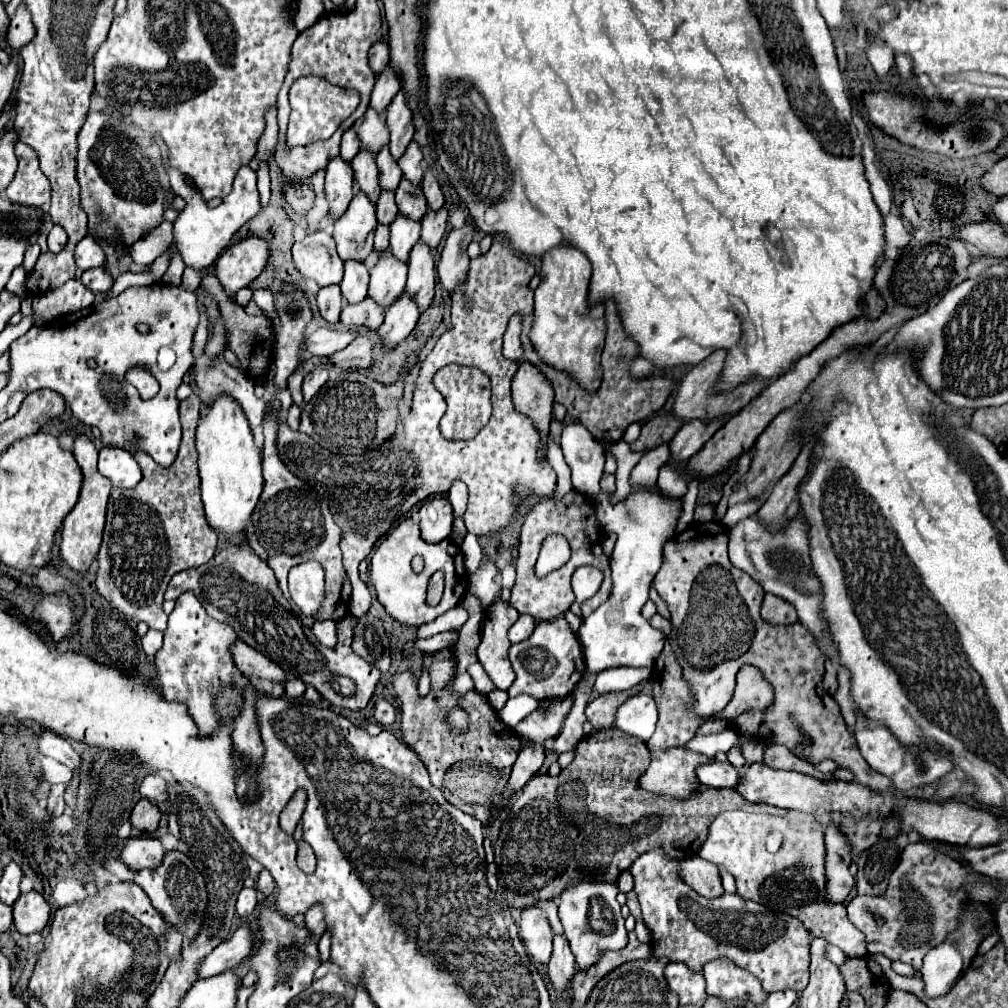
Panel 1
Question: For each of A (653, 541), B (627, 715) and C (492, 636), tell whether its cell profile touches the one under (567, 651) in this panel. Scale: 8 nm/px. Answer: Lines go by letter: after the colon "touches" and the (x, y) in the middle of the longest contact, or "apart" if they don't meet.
A: touches (582, 651)
B: apart
C: touches (511, 667)

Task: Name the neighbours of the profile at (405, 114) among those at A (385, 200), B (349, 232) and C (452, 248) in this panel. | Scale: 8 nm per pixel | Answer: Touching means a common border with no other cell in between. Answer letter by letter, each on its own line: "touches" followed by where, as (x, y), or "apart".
A: apart
B: apart
C: apart

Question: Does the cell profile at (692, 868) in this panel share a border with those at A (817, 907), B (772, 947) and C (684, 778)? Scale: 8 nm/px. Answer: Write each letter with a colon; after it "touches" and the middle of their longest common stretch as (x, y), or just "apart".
A: touches (707, 860)
B: touches (693, 888)
C: apart

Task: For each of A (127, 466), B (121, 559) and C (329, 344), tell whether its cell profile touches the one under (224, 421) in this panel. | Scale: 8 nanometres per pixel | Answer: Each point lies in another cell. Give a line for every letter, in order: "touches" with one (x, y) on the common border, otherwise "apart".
A: apart
B: touches (200, 479)
C: apart

